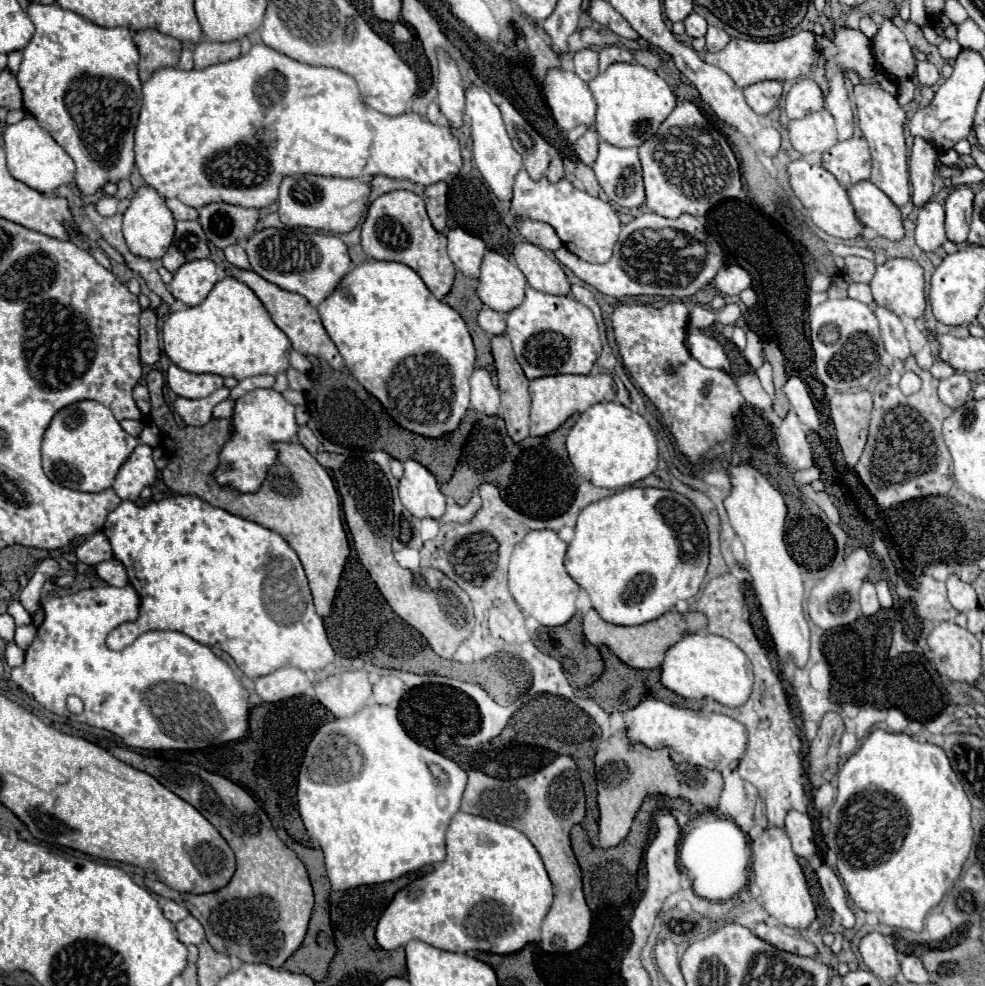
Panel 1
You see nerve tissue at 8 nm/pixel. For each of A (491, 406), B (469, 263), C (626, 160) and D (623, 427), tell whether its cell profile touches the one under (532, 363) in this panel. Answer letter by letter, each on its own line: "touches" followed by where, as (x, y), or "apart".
A: apart
B: apart
C: apart
D: apart

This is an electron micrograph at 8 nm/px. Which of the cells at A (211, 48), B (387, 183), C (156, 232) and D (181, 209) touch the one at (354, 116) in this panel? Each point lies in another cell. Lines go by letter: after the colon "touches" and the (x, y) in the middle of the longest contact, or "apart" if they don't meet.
A: touches (218, 63)
B: touches (398, 179)
C: touches (155, 190)
D: touches (183, 203)

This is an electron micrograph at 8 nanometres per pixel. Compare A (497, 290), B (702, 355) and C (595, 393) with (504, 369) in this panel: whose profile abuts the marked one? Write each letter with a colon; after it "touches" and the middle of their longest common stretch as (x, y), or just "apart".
A: apart
B: apart
C: touches (530, 408)

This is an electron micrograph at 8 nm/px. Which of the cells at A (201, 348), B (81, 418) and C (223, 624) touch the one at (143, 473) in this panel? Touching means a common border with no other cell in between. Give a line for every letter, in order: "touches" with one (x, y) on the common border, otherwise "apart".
A: apart
B: touches (128, 457)
C: touches (130, 501)

